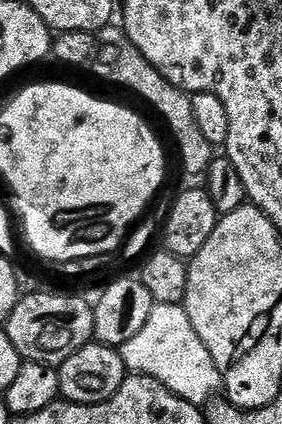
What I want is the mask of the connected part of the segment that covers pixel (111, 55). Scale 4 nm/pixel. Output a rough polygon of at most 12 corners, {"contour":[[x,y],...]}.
{"contour":[[95,32],[90,68],[133,91],[164,118],[188,175],[203,176],[214,147],[191,94],[128,40]]}

